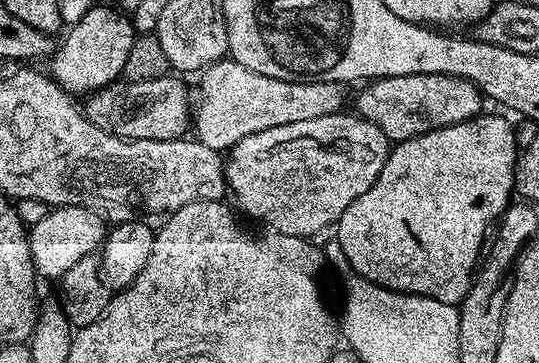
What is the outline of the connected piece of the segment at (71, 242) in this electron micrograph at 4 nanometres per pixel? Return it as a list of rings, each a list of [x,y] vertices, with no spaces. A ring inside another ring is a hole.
[[[58,207],[44,214],[46,215],[29,230],[31,263],[41,278],[59,280],[66,269],[70,269],[70,265],[93,254],[103,244],[106,238],[106,219],[100,212],[85,207]]]

